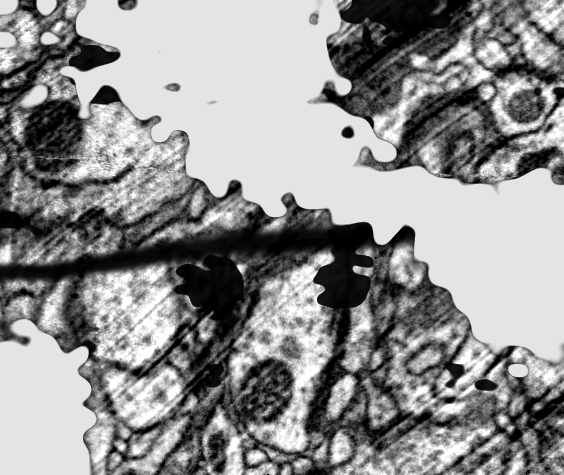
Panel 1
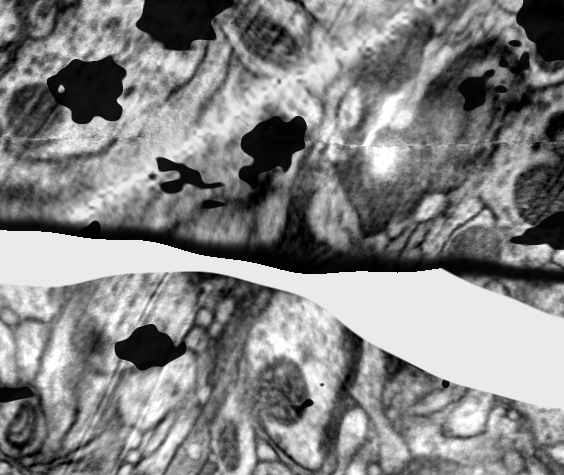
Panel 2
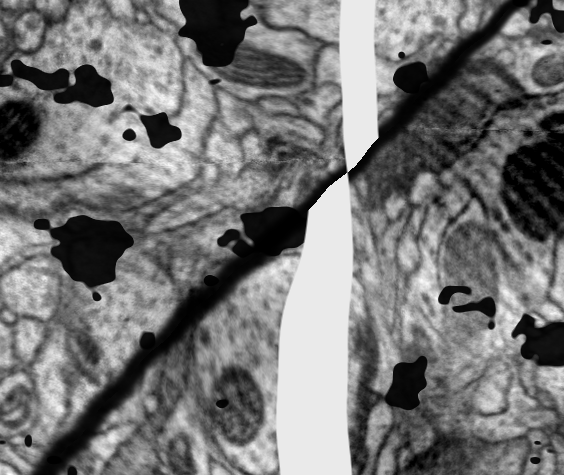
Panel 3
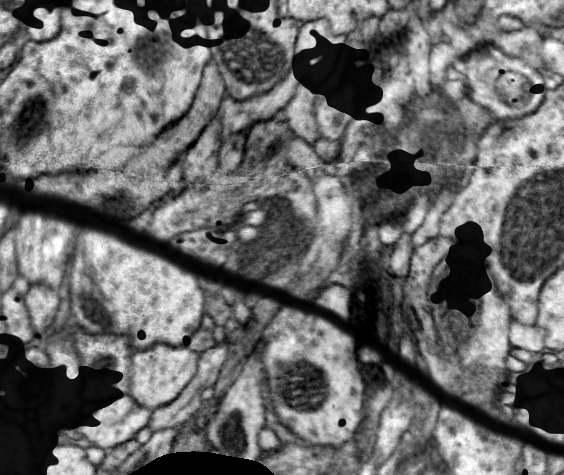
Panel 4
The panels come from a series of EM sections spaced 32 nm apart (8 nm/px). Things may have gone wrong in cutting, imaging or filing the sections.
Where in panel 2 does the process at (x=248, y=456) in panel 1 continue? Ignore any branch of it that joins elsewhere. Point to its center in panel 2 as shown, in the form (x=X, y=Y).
(x=265, y=452)

